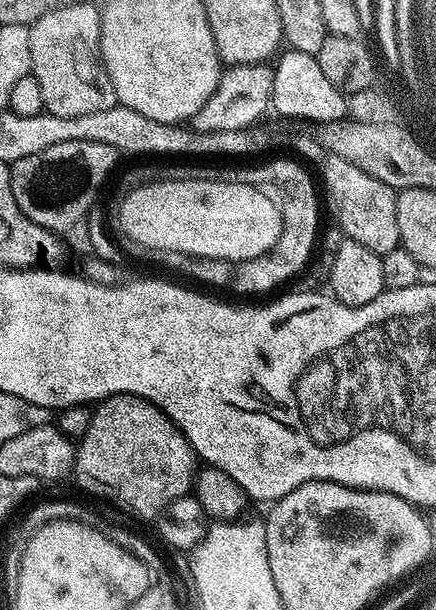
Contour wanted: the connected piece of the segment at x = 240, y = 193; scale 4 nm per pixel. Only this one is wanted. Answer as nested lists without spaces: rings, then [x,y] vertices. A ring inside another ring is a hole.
[[[187,179],[175,180],[174,182],[149,182],[137,190],[128,191],[121,202],[121,227],[120,233],[126,234],[131,240],[143,244],[147,249],[166,250],[167,252],[179,252],[180,254],[192,254],[195,258],[217,258],[226,264],[246,262],[248,258],[257,258],[265,254],[275,245],[281,235],[281,213],[263,192],[251,188],[247,184],[223,183],[219,180]]]

